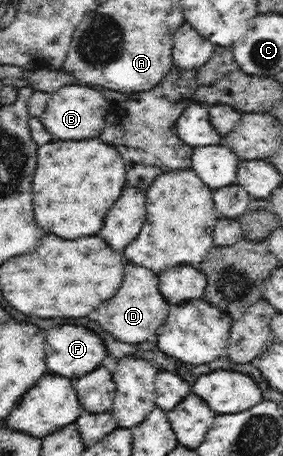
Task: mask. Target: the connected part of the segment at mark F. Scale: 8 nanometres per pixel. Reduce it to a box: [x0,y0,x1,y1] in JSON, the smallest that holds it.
[45,326,107,378]

